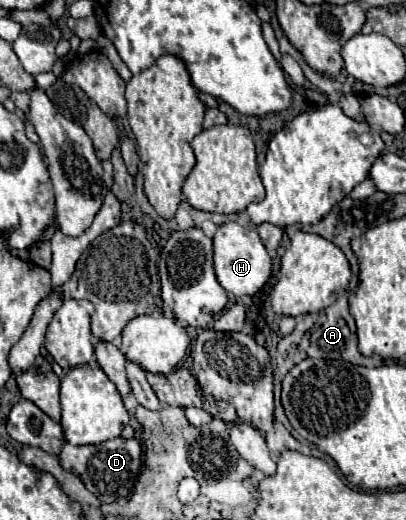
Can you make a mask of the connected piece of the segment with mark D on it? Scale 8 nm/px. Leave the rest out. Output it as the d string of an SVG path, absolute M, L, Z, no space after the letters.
M123 437L109 439L97 445L81 445L81 447L65 443L63 453L59 455L59 461L63 469L77 475L81 483L101 503L113 503L121 497L129 497L129 493L133 491L143 469L143 445L139 439L123 439Z

